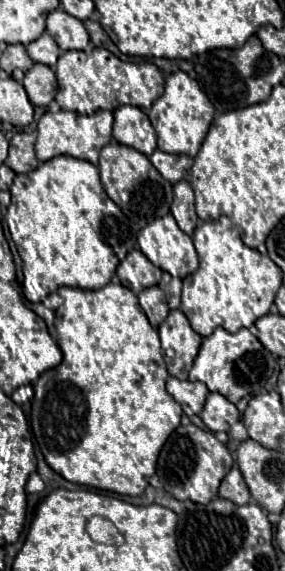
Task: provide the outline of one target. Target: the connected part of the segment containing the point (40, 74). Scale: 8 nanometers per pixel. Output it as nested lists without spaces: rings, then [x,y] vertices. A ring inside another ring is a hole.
[[[35,63],[23,79],[23,87],[29,95],[29,101],[39,107],[47,107],[57,93],[57,79],[51,67]]]

